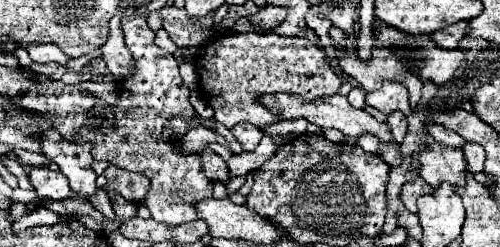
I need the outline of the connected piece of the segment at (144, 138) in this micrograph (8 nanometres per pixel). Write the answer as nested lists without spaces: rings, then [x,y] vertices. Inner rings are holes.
[[[146,25],[146,45],[142,53],[138,53],[136,75],[126,79],[118,105],[106,107],[102,105],[102,101],[98,101],[98,109],[90,113],[90,121],[104,123],[106,119],[106,129],[102,133],[90,133],[90,129],[84,127],[78,139],[74,141],[74,143],[90,141],[94,157],[98,161],[108,161],[114,163],[116,167],[140,167],[138,171],[146,173],[152,181],[152,187],[144,203],[150,209],[153,219],[168,223],[170,227],[194,221],[196,219],[194,205],[206,197],[212,197],[210,181],[202,173],[198,157],[174,153],[176,145],[158,137],[164,129],[164,123],[174,115],[184,119],[194,117],[196,111],[190,105],[188,95],[190,91],[182,83],[182,77],[178,73],[178,61],[174,59],[174,55],[168,55],[154,45],[154,33],[150,37],[150,29]]]

